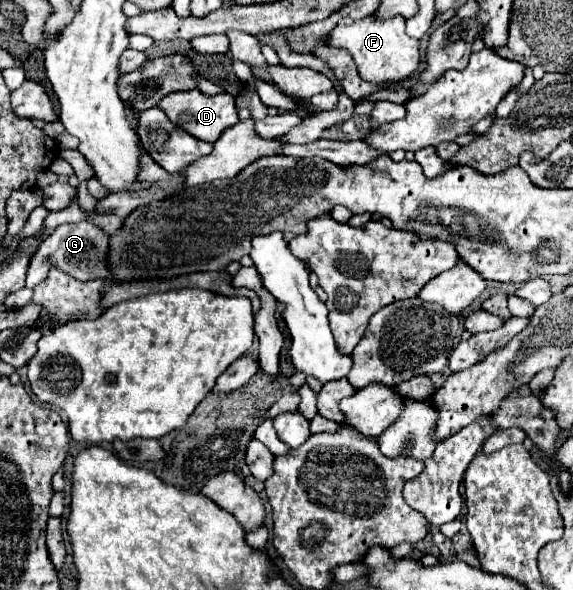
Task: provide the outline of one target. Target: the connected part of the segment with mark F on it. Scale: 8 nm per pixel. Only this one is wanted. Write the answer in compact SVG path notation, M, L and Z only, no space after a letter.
M369 16L363 20L341 18L341 22L337 22L337 26L325 36L325 42L331 48L347 50L353 56L359 74L367 82L379 86L391 86L393 82L405 80L419 66L419 42L405 34L405 18L401 16L393 16L393 18Z

